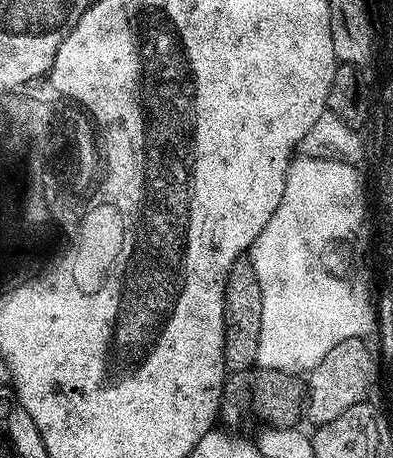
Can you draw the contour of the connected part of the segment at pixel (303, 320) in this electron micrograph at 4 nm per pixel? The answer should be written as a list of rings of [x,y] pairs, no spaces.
[[[302,155],[290,160],[290,168],[286,174],[286,184],[284,185],[284,197],[280,197],[280,205],[276,213],[272,213],[272,221],[264,225],[260,237],[256,237],[253,247],[248,252],[250,264],[256,269],[260,289],[266,300],[264,313],[260,313],[260,349],[258,350],[257,366],[268,369],[282,370],[291,373],[309,373],[314,367],[320,365],[320,361],[327,357],[334,344],[339,345],[340,340],[346,339],[346,335],[368,335],[370,328],[370,311],[366,311],[366,282],[364,282],[364,272],[358,271],[358,227],[360,226],[360,205],[364,202],[362,195],[362,183],[354,179],[355,164],[341,163],[331,159],[317,159]]]

